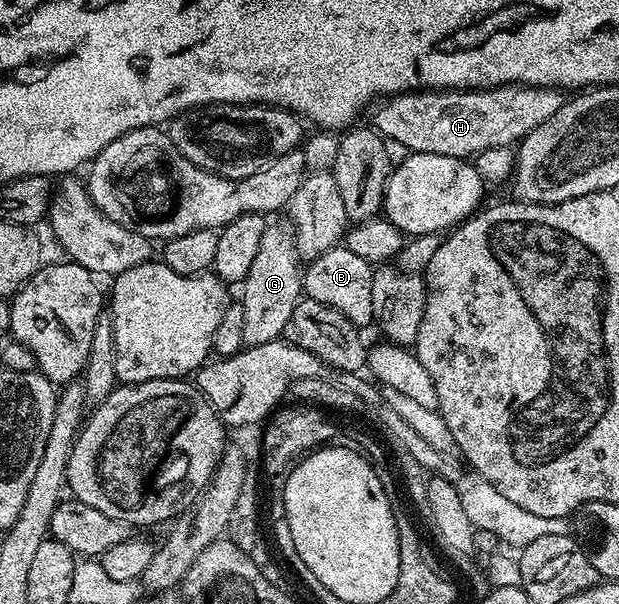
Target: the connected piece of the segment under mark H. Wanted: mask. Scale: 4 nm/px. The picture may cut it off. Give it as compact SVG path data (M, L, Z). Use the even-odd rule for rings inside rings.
M519 84L491 86L489 90L414 90L385 97L375 107L377 110L373 112L370 122L376 133L385 139L406 144L408 151L413 154L437 154L468 160L486 152L486 148L511 147L530 132L534 132L538 124L546 124L546 120L550 120L550 116L554 116L554 112L564 106L566 98L560 94L563 93L559 89L550 86Z

